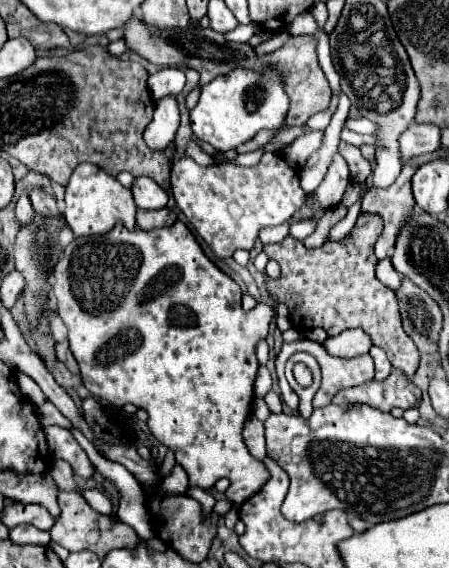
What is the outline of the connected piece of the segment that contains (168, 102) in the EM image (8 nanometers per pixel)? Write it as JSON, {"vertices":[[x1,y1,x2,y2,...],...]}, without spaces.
{"vertices":[[165,97,155,103,153,121,147,125,143,139,151,149,167,149,179,127,179,107,175,97]]}

